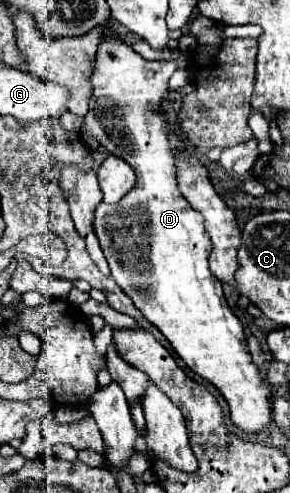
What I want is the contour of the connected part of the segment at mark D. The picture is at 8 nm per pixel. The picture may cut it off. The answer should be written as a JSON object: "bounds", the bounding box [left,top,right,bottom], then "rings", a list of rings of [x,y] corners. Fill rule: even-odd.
{"bounds":[83,31,273,433],"rings":[[[105,31],[95,55],[95,71],[91,75],[93,95],[89,101],[89,113],[83,119],[83,133],[95,137],[107,153],[125,159],[135,175],[135,187],[115,205],[99,203],[95,209],[95,233],[111,269],[111,277],[123,289],[135,307],[151,321],[171,343],[181,361],[207,383],[211,383],[227,401],[231,423],[245,433],[261,433],[273,421],[273,389],[265,385],[265,375],[253,363],[245,331],[241,321],[229,309],[221,281],[209,271],[207,259],[211,241],[205,233],[203,217],[185,201],[177,189],[177,169],[173,169],[173,151],[169,149],[169,125],[159,115],[163,101],[169,93],[169,77],[175,69],[185,69],[187,51],[179,61],[147,61],[131,45],[121,41],[115,31]]]}

